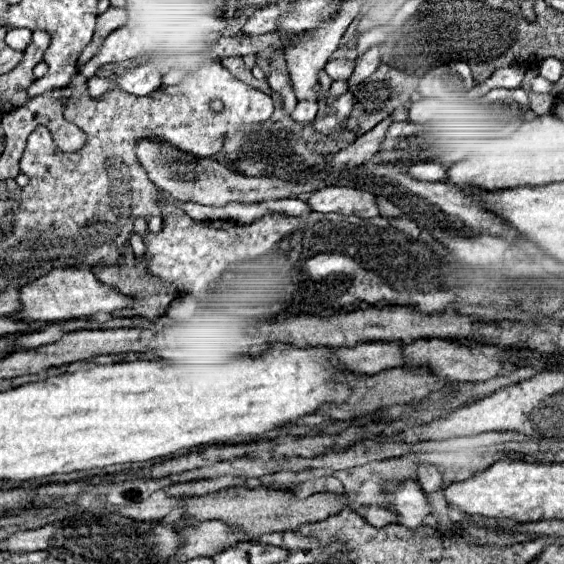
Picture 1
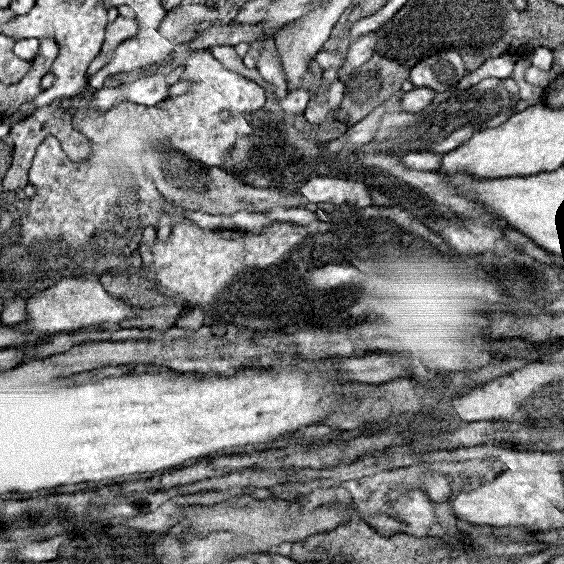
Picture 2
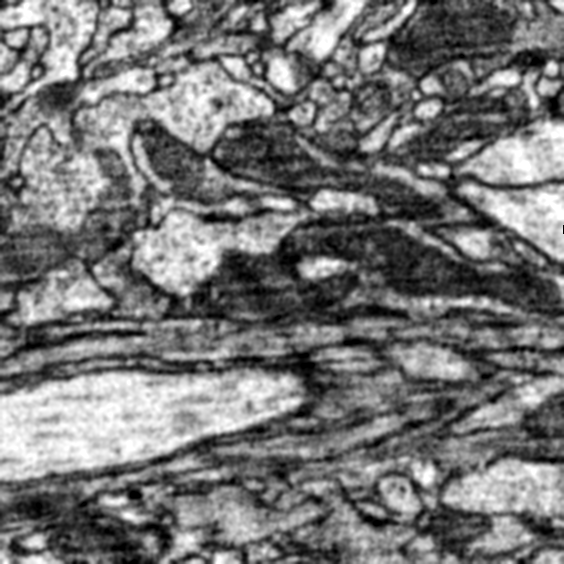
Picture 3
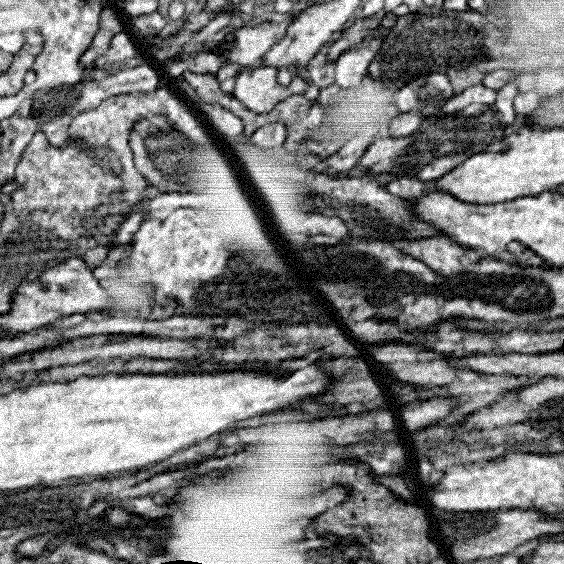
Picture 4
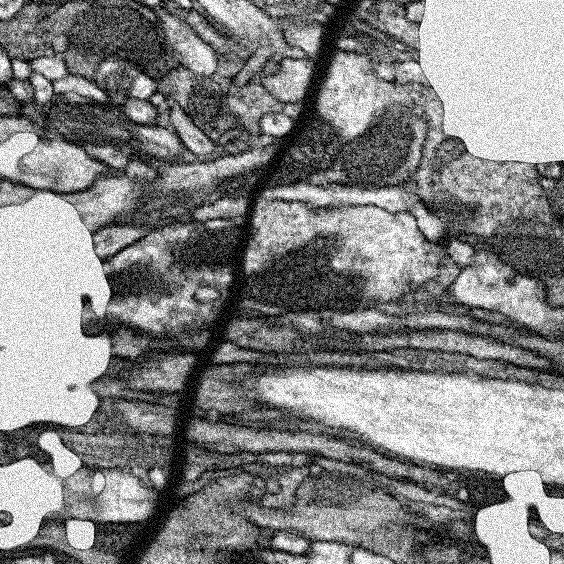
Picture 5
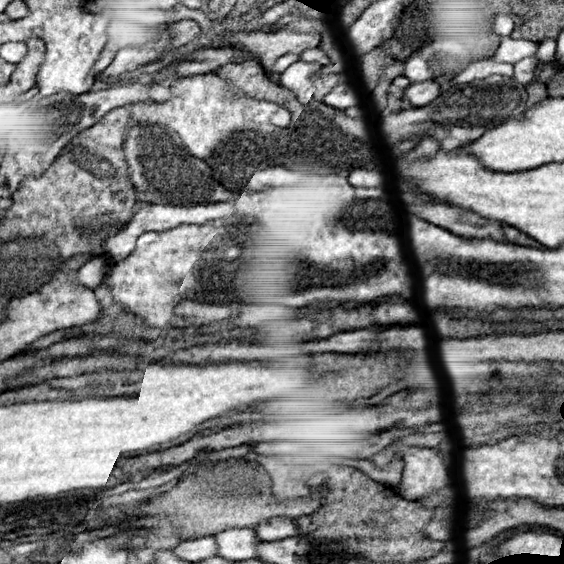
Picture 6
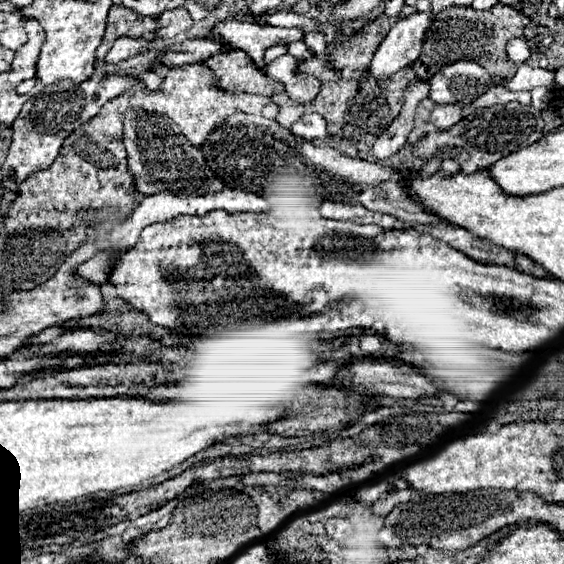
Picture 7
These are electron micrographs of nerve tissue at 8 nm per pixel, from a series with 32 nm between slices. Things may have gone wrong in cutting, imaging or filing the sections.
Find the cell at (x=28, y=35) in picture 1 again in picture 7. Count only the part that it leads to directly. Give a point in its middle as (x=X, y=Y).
(x=13, y=39)

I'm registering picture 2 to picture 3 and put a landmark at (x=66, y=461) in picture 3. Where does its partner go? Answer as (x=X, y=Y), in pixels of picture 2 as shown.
(x=75, y=471)

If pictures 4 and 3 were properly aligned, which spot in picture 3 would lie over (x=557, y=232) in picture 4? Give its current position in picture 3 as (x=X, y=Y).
(x=558, y=233)

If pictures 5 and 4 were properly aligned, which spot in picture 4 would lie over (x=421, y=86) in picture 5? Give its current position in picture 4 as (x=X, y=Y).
(x=129, y=92)

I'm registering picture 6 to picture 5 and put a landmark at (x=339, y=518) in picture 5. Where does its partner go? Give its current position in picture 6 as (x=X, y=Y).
(x=229, y=505)

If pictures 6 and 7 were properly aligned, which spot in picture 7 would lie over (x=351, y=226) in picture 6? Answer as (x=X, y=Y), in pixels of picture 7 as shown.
(x=324, y=257)

